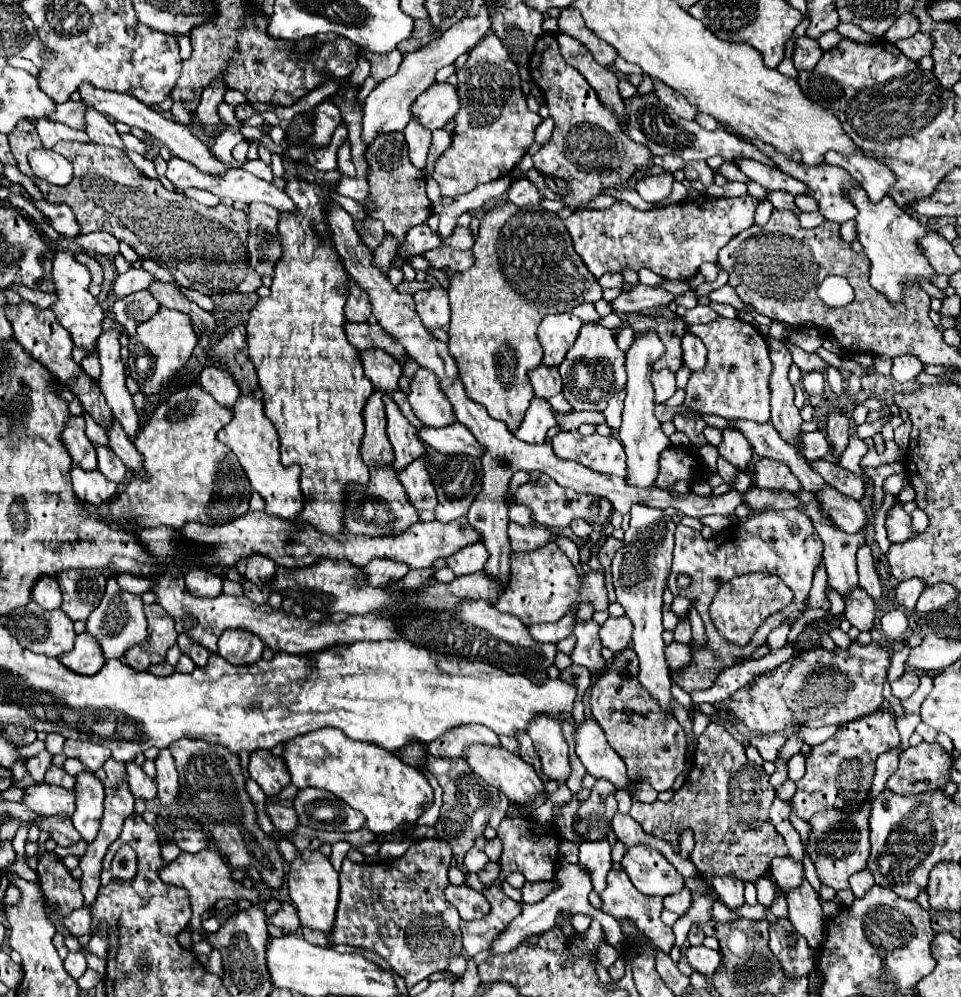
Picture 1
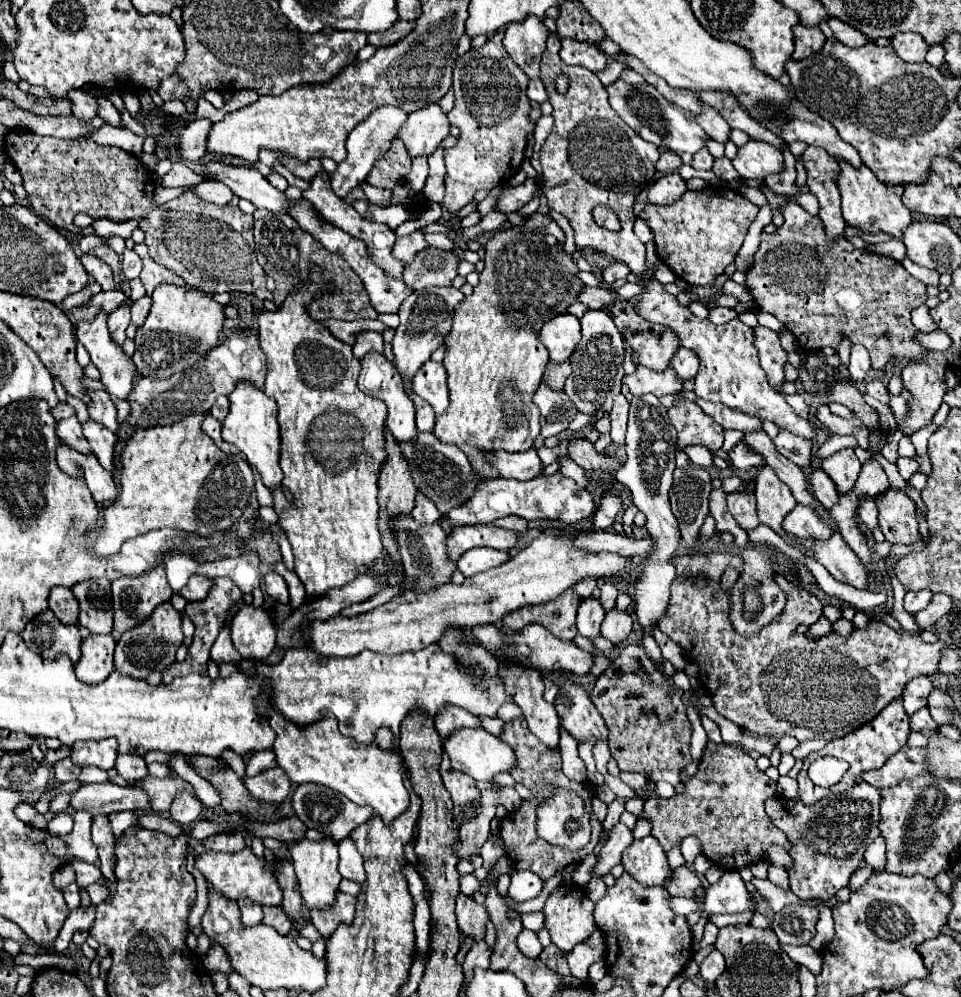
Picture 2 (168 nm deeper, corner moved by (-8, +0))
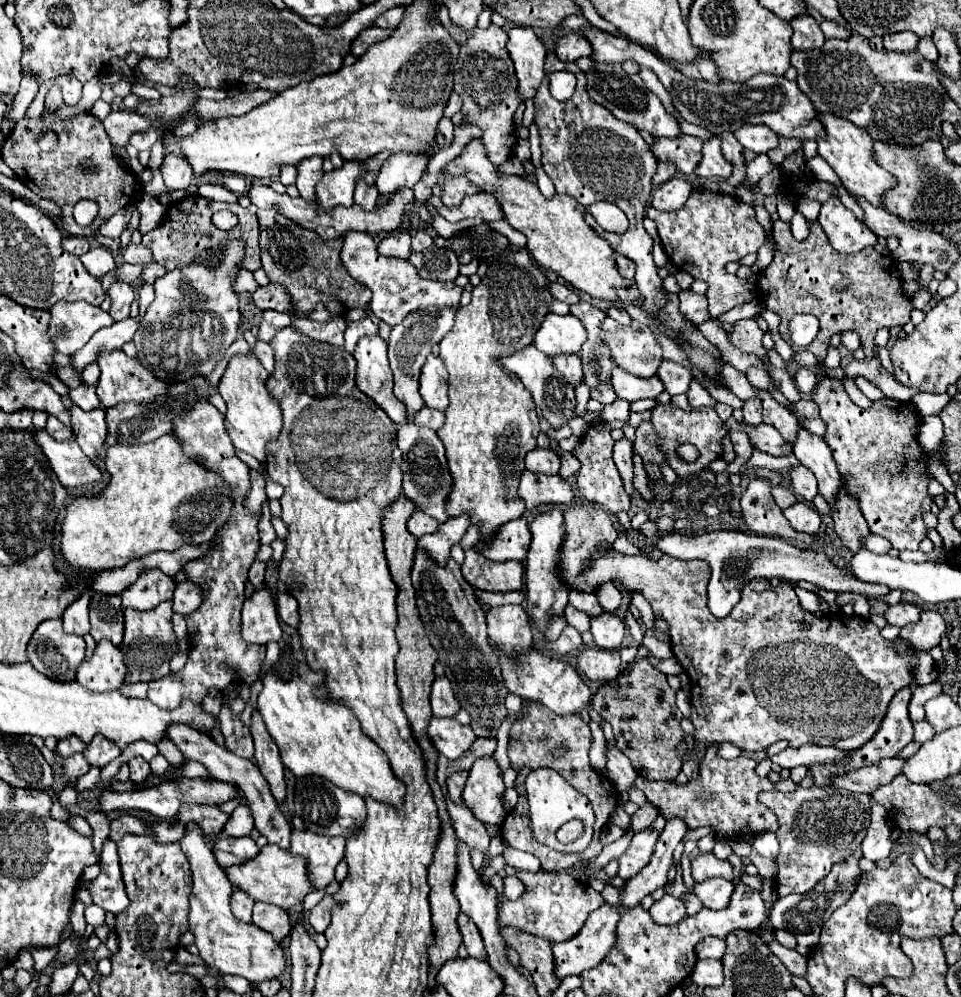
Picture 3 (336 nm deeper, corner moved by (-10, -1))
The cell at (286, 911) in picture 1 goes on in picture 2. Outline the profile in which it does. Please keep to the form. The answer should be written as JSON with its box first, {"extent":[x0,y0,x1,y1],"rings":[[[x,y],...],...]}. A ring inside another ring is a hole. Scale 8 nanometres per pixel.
{"extent":[261,906,293,936],"rings":[[[265,906],[261,922],[267,926],[273,926],[283,936],[291,934],[291,930],[293,930],[293,924],[289,922],[289,918],[285,918],[285,912],[279,906]]]}

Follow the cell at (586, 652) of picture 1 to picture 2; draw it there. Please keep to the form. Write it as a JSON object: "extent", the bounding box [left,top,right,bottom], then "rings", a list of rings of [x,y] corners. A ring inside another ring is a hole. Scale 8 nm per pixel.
{"extent":[577,598,605,638],"rings":[[[597,598],[581,600],[577,608],[577,634],[585,638],[599,636],[603,616],[605,616],[605,610]]]}

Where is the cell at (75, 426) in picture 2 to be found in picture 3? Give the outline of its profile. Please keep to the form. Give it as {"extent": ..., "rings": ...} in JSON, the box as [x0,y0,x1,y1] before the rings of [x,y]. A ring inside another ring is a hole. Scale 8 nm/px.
{"extent":[45,415,73,441],"rings":[[[49,415],[45,431],[47,431],[53,439],[57,439],[57,441],[63,441],[63,439],[71,439],[71,437],[73,437],[73,429],[67,427],[67,425],[63,425],[63,423],[61,423],[57,417],[53,417],[53,415]]]}

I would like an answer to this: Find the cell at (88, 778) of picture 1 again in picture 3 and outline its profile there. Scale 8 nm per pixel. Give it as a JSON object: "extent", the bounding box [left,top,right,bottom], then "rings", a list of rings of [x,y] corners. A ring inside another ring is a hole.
{"extent":[81,839,129,915],"rings":[[[105,839],[99,865],[101,865],[101,873],[97,875],[97,879],[93,879],[93,881],[81,879],[81,889],[87,889],[91,893],[91,899],[95,905],[117,915],[119,911],[123,911],[129,905],[129,899],[125,895],[125,885],[121,879],[115,841]]]}

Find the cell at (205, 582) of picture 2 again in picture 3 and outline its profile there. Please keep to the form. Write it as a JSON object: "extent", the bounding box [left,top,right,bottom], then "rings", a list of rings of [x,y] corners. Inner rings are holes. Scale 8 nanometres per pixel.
{"extent":[173,581,201,615],"rings":[[[183,581],[177,585],[175,595],[173,595],[173,611],[181,613],[181,615],[189,615],[191,611],[195,611],[201,603],[201,591],[199,587],[195,587],[195,583],[191,581]]]}

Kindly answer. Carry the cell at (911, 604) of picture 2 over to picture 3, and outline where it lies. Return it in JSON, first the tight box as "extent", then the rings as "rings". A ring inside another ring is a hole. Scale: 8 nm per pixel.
{"extent":[885,603,921,627],"rings":[[[897,603],[885,611],[887,623],[897,625],[897,627],[905,627],[909,623],[919,621],[919,615],[921,615],[921,607],[913,603]]]}

